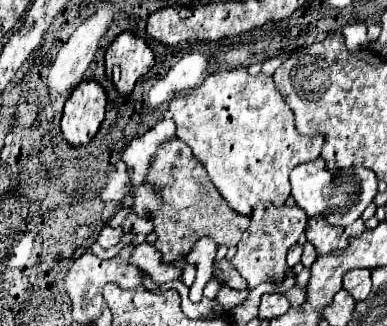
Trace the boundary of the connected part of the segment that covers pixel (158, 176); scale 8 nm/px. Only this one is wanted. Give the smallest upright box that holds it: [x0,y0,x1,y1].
[146,138,250,262]

